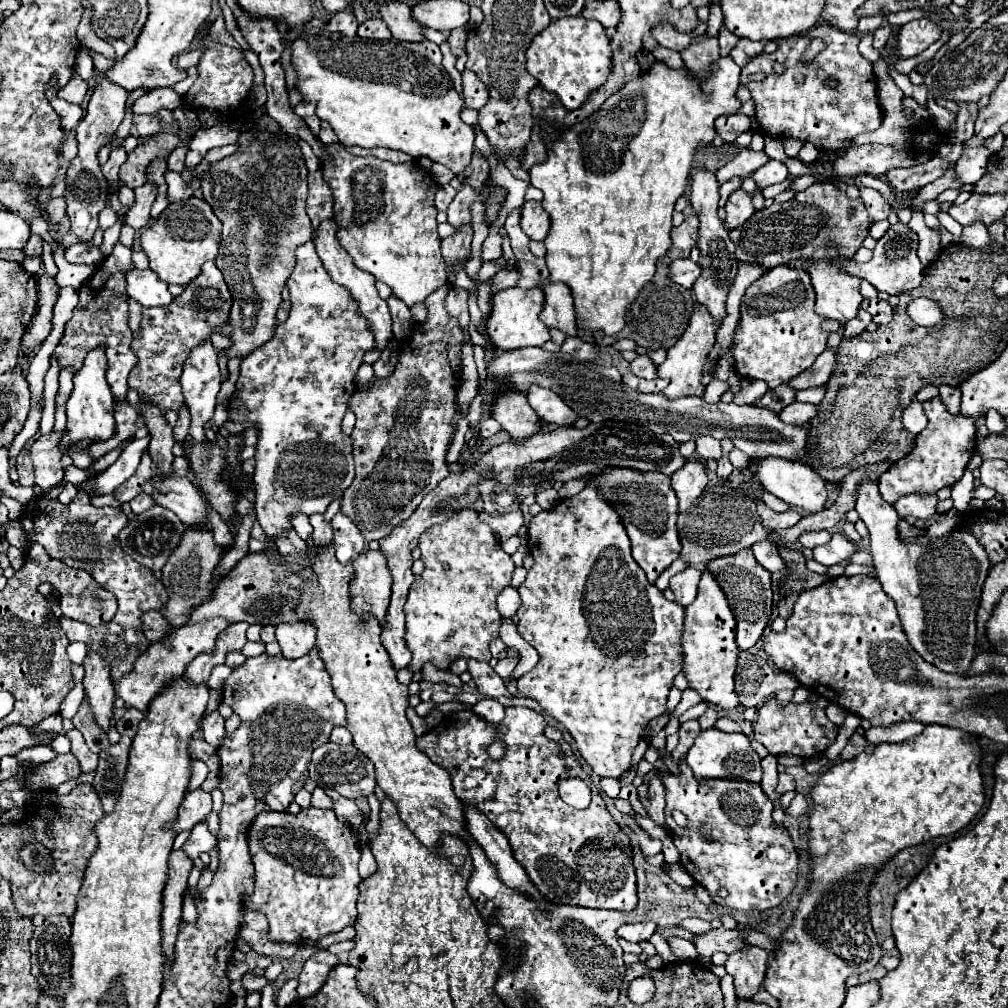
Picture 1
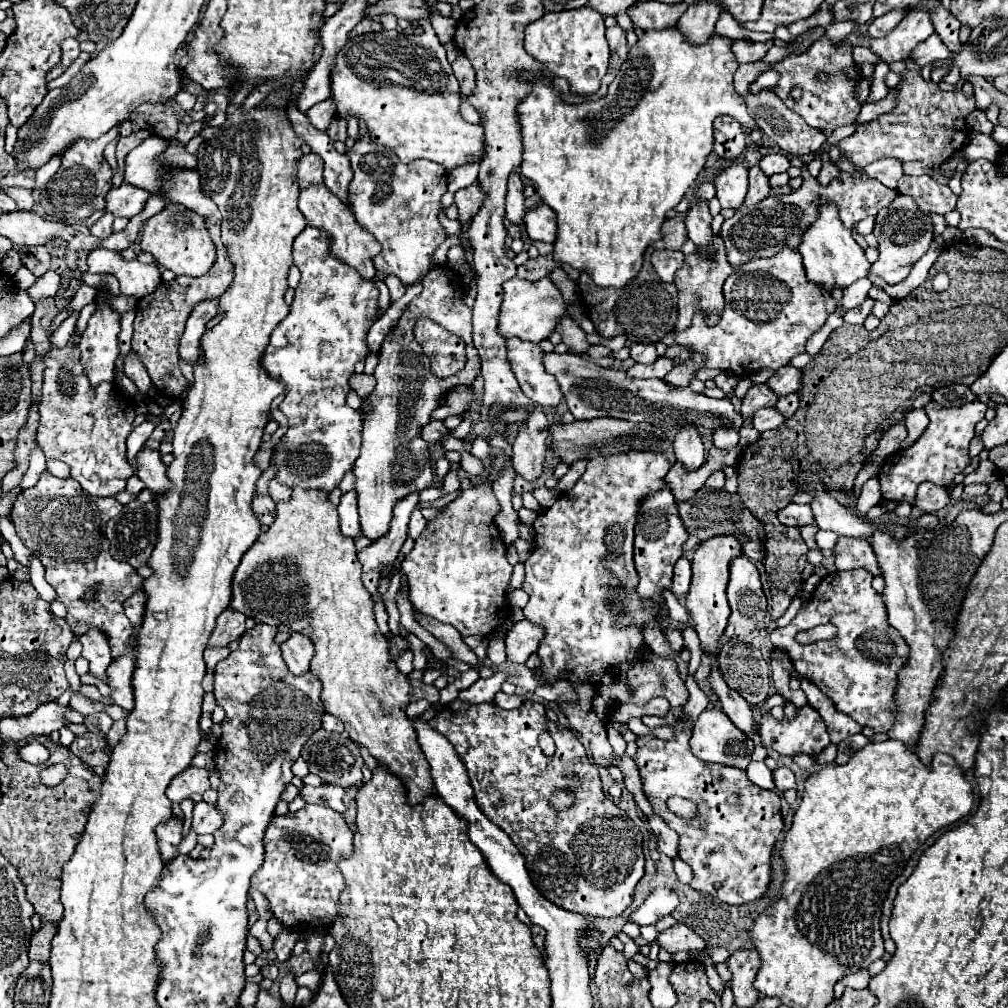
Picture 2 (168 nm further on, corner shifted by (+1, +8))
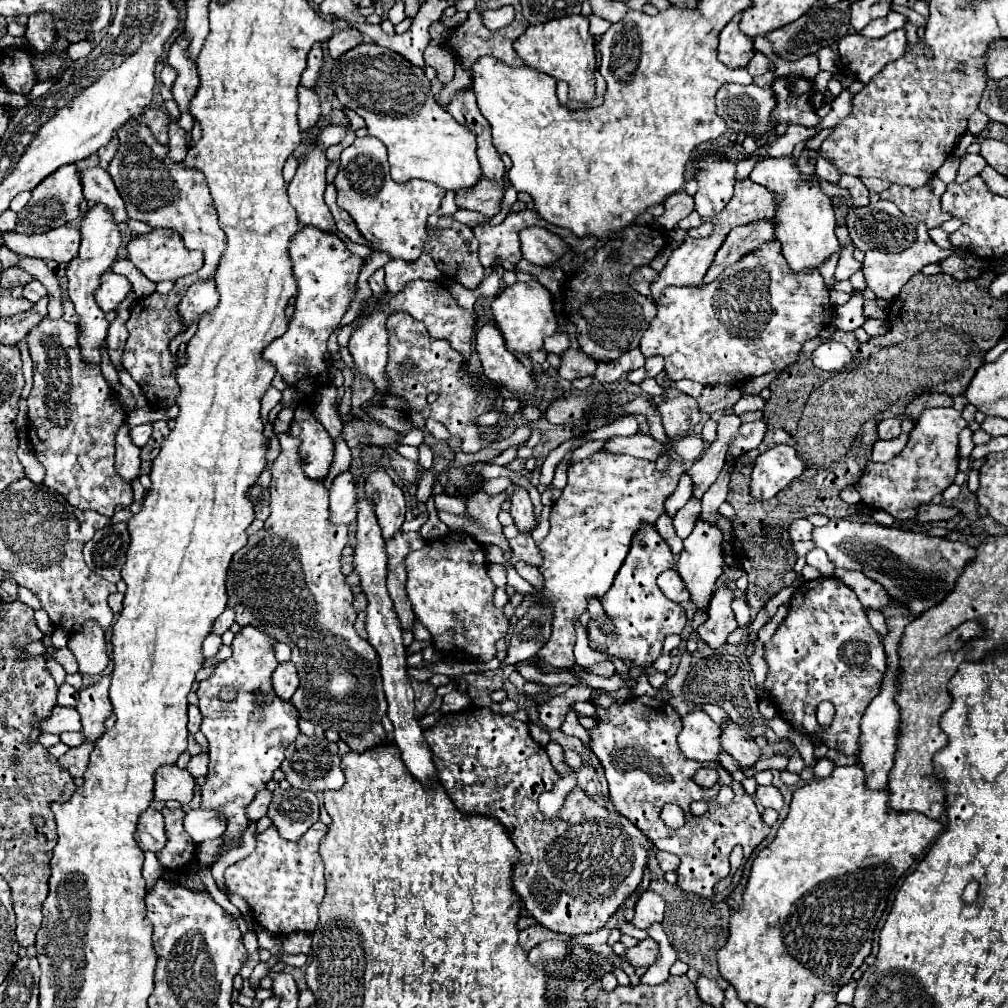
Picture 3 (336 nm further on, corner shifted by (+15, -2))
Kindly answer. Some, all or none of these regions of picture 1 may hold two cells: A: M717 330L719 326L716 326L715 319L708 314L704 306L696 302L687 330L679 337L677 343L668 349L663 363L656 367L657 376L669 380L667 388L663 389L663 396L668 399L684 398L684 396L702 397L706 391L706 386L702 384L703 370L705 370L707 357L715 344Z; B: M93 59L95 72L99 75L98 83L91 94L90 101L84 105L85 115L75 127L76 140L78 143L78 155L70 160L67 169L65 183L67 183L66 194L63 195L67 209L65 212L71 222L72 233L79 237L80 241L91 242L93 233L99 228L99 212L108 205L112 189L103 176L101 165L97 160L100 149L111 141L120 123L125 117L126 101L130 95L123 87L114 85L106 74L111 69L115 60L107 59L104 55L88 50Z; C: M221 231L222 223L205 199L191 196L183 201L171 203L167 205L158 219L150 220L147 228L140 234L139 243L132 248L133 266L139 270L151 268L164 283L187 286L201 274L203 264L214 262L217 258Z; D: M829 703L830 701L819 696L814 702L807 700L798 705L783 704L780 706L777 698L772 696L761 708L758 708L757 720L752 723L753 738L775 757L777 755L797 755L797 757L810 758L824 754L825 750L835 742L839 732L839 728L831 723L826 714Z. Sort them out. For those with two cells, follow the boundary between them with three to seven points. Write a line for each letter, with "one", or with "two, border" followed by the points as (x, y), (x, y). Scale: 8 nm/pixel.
A: one
B: one
C: two, border (138, 244), (148, 259), (149, 267)
D: one

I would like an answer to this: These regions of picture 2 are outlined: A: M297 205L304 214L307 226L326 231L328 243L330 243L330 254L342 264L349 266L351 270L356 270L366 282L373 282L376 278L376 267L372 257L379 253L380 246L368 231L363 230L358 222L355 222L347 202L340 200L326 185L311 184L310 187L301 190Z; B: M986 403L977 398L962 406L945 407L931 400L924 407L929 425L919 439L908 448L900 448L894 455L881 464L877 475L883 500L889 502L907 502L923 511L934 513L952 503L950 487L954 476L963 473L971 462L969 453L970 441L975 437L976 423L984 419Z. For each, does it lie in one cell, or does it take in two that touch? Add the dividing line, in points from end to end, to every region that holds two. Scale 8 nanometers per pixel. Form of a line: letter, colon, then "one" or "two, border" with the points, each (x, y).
A: one
B: two, border (949, 488), (926, 480), (916, 488), (912, 501), (913, 504)

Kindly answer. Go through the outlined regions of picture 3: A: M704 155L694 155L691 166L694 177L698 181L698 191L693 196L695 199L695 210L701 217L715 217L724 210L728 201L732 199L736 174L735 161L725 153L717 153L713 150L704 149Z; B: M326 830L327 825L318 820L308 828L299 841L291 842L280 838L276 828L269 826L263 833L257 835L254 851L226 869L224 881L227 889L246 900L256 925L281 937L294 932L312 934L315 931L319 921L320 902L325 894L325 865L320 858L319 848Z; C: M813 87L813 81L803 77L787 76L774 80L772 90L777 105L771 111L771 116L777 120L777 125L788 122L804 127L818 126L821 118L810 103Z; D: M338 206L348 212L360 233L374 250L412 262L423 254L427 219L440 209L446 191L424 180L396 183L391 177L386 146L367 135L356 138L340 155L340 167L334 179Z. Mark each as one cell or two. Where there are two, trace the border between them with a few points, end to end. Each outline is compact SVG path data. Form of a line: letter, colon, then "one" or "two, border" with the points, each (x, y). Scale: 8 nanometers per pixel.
A: one
B: one
C: one
D: one

